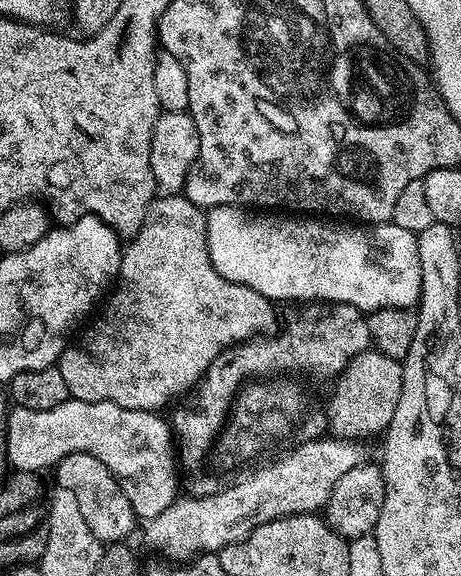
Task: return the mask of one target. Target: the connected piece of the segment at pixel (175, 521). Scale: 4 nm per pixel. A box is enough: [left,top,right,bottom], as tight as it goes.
[145,436,366,560]

